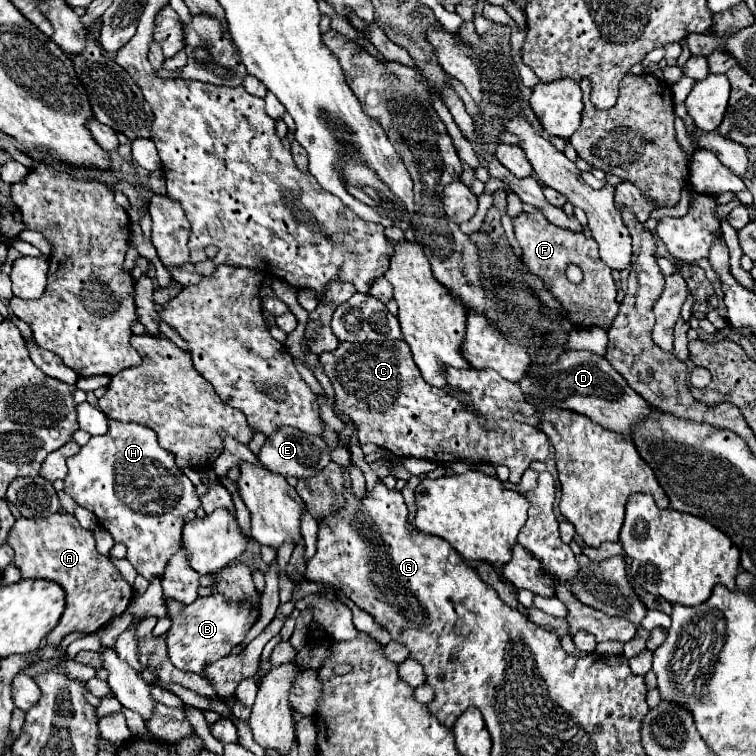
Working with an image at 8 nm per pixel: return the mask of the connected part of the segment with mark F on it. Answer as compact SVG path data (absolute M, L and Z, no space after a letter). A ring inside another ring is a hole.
M521 212L513 218L515 238L523 250L523 264L535 276L539 276L545 288L559 300L565 318L569 318L575 326L597 326L603 330L611 328L619 312L619 304L615 300L617 288L611 276L611 268L601 260L597 244L593 238L585 238L583 232L571 232L567 228L559 228L551 224L541 212ZM569 262L575 262L583 268L583 282L571 284L565 276L565 268Z

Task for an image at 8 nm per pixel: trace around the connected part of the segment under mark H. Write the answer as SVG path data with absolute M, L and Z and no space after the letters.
M109 420L109 432L105 436L91 436L91 440L75 456L67 458L67 466L69 474L65 478L65 492L79 506L91 510L99 518L101 526L111 532L115 542L127 546L127 560L141 576L147 580L161 576L169 558L179 552L179 536L185 516L195 512L201 506L201 500L195 494L191 480L177 470L173 456L159 446L157 434L139 424Z

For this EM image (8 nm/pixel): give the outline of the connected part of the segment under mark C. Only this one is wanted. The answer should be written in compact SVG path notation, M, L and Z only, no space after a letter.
M389 340L389 342L341 342L335 352L325 352L319 356L319 362L323 366L323 372L333 384L335 400L341 412L345 412L359 428L359 442L361 444L377 444L379 448L389 450L397 458L425 458L435 464L449 464L455 460L465 462L487 462L487 464L505 464L511 468L511 482L519 482L521 474L529 468L533 460L547 460L549 456L549 440L545 434L529 426L525 422L517 422L517 412L533 412L533 406L523 398L519 392L521 388L517 384L511 384L503 380L497 372L487 370L453 370L453 376L449 376L449 384L455 390L467 390L471 396L469 408L465 404L447 394L445 390L439 390L431 384L427 384L419 372L419 368L413 362L411 348L405 340Z

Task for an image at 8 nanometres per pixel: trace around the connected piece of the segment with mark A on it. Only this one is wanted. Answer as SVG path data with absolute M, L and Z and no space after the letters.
M57 512L49 518L19 518L9 536L7 536L7 544L11 544L11 548L15 550L15 566L21 570L23 578L47 578L57 582L69 596L67 600L67 610L63 612L59 624L53 628L53 632L47 636L47 642L51 644L59 644L67 634L81 630L81 632L95 632L97 628L101 628L103 624L107 624L111 618L123 614L133 598L133 588L123 580L123 576L119 574L119 570L111 564L111 560L103 554L97 552L95 548L95 540L93 540L93 532L87 528L81 528L77 518L65 512Z

